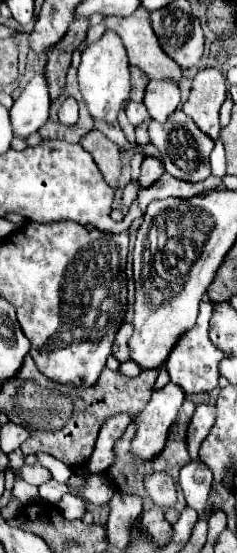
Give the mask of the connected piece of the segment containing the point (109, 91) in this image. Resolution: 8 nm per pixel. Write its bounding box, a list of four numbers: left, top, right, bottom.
[78,30,130,122]

